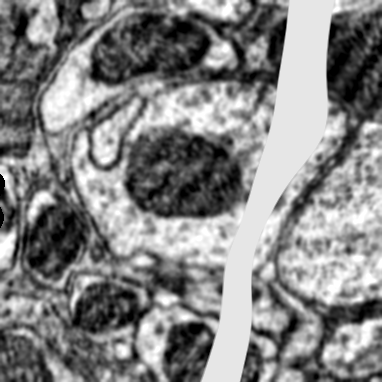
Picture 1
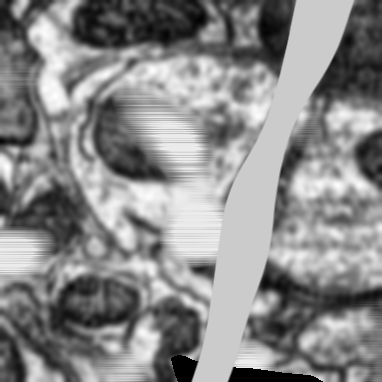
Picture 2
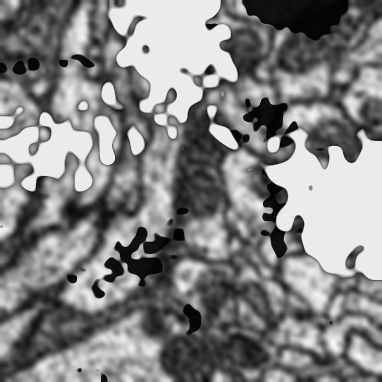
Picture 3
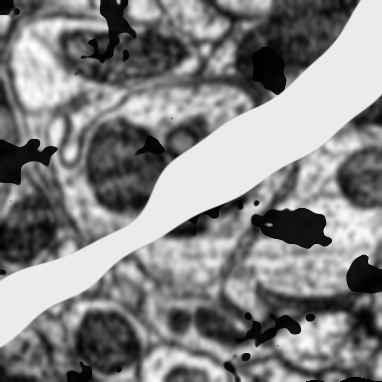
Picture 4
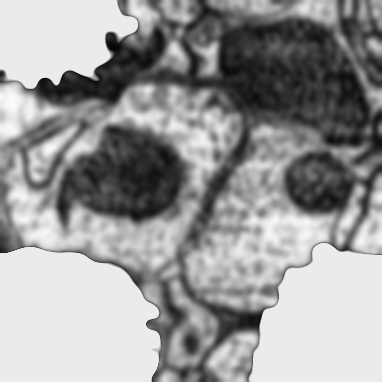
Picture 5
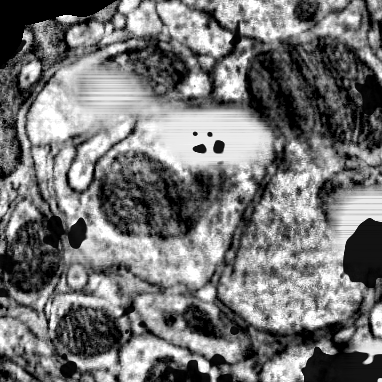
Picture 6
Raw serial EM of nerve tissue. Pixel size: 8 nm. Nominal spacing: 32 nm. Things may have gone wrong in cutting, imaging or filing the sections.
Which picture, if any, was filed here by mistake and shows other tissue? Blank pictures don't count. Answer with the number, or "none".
3

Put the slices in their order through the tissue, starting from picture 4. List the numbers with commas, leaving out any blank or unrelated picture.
4, 6, 2, 1, 5

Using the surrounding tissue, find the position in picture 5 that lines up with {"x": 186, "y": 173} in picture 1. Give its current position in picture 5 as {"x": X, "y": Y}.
{"x": 122, "y": 171}

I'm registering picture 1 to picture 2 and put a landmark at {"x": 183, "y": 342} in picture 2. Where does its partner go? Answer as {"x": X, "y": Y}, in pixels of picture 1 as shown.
{"x": 249, "y": 377}

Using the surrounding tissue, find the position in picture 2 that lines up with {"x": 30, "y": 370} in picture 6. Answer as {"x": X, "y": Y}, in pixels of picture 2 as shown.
{"x": 24, "y": 332}

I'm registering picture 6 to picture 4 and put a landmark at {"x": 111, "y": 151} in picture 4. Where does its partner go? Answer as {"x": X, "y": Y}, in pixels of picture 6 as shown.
{"x": 126, "y": 183}

